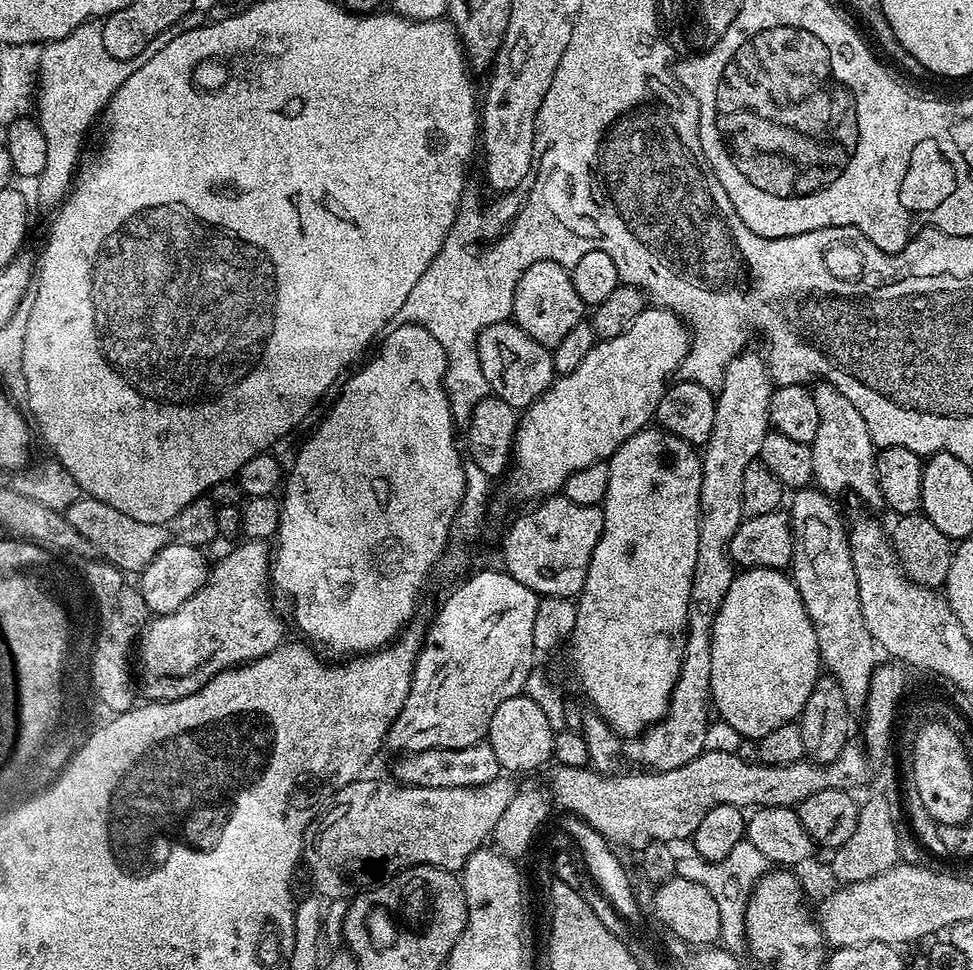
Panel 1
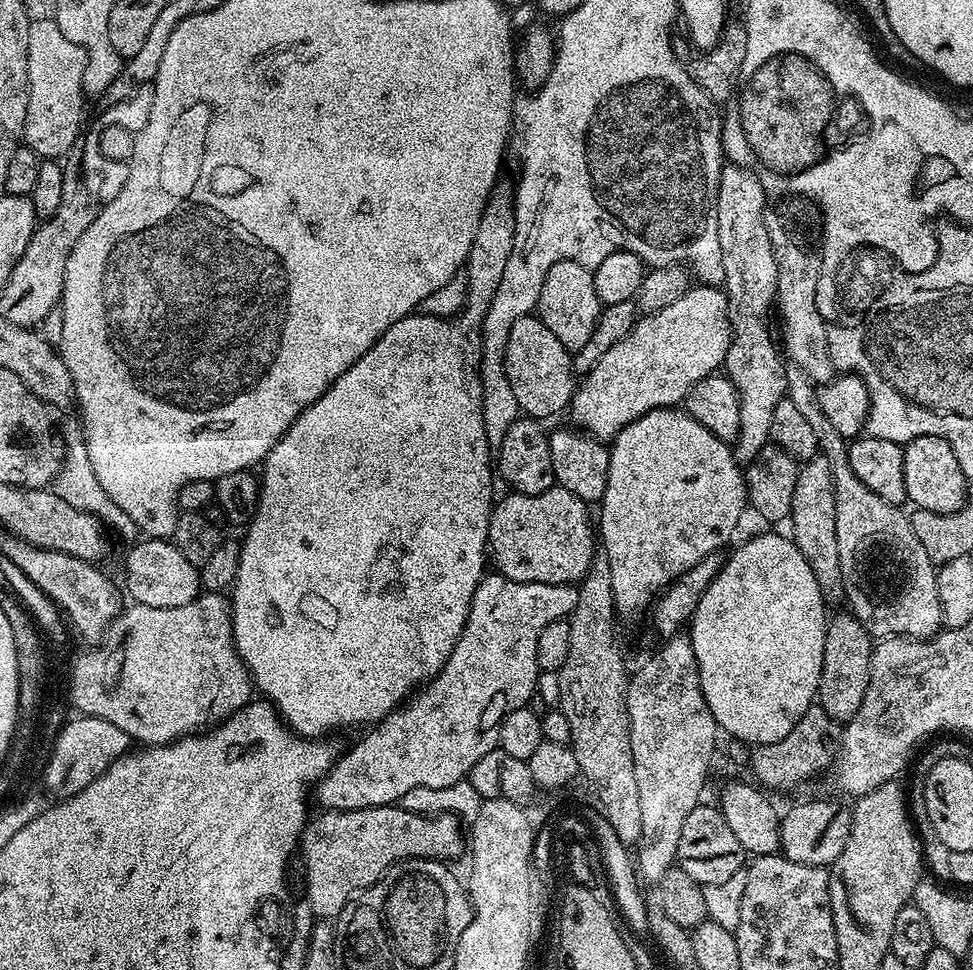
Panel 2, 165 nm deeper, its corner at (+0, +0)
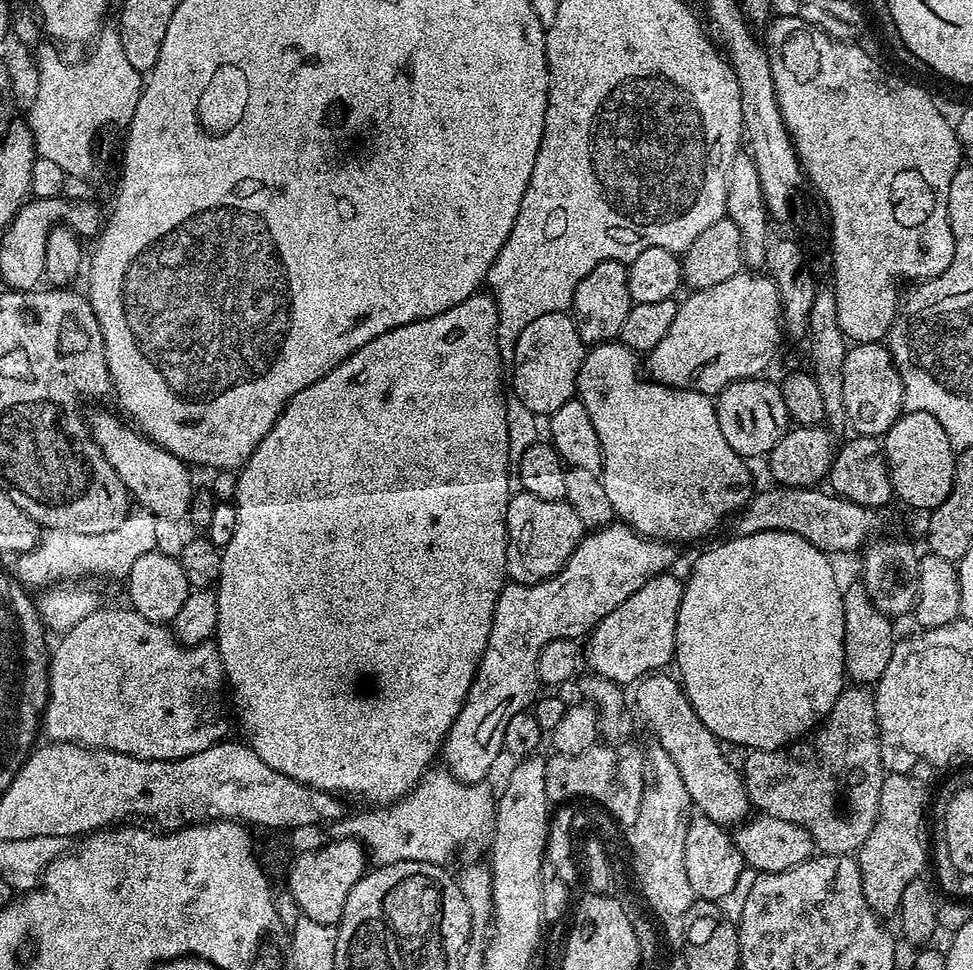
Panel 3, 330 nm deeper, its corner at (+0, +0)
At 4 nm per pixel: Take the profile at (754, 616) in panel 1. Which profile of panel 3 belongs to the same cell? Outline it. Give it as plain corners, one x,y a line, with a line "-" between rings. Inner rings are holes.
759,532
745,536
733,535
732,540
724,540
713,548
708,548
692,564
692,573
684,580
682,602
678,606
678,626
676,627
675,667
680,667
678,679
688,695
690,706
698,718
723,742
738,742
750,750
775,750
786,748
801,736
807,736
820,721
825,720
846,687
844,671
844,611
842,610
842,584
836,581
836,572
827,555
815,548
806,538
789,532

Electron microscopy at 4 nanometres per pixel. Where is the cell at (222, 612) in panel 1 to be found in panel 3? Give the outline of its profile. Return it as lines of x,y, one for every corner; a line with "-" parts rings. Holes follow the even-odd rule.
101,606
96,609
95,612
86,614
86,618
82,618
79,622
75,624
72,628
67,629
63,633
64,636
60,640
60,645
55,645
54,651
51,653
51,680
49,682
49,702
48,708
44,711
44,716
42,719
42,728
46,733
48,731
47,739
52,742
63,742
66,744
83,744
89,748
108,748
111,752
121,752
122,754
130,754
131,756
137,756
143,760
181,760
186,758
190,754
198,754
202,750
206,750
210,746
220,743
221,740
225,739
226,733
224,732
228,728
228,724
224,721
224,716
220,711
224,708
224,700
226,704
226,681
224,679
224,667
220,661
220,652
216,649
215,643
205,642
203,644
187,645
180,643
176,639
176,633
171,627
165,626
163,624
155,624
150,622
146,618
142,618
142,614
138,614
130,606
123,606
124,608
107,608
107,606

